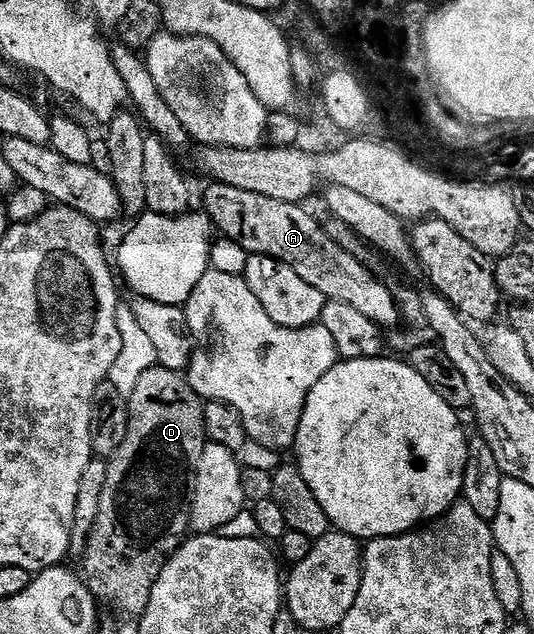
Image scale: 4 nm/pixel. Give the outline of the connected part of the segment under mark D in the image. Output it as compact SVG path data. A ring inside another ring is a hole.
M155 365L148 369L140 377L136 389L128 398L128 429L124 437L124 445L120 445L116 449L116 453L109 456L106 464L108 477L104 481L104 493L100 493L100 513L96 513L96 525L92 525L92 533L86 538L86 551L80 556L81 578L99 604L105 605L107 603L108 606L115 607L116 610L123 611L126 615L134 615L134 617L140 617L148 609L152 589L156 585L164 565L178 552L178 548L182 546L190 531L190 506L194 500L194 466L200 461L200 453L206 448L207 442L206 430L204 429L204 401L191 389L185 374L180 371L169 371L161 365Z

